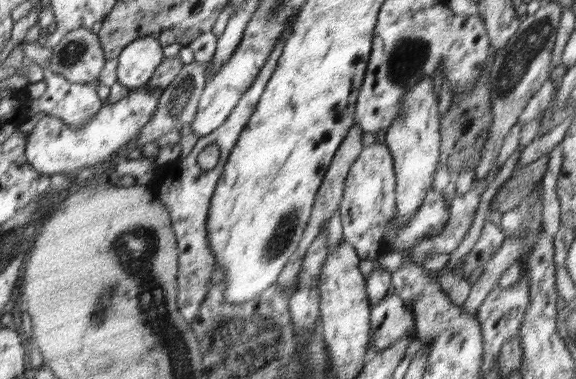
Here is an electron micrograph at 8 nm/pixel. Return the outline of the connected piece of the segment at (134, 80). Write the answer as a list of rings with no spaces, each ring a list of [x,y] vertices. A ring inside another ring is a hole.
[[[136,39],[118,55],[117,82],[130,89],[147,85],[164,59],[163,48],[156,39]]]

